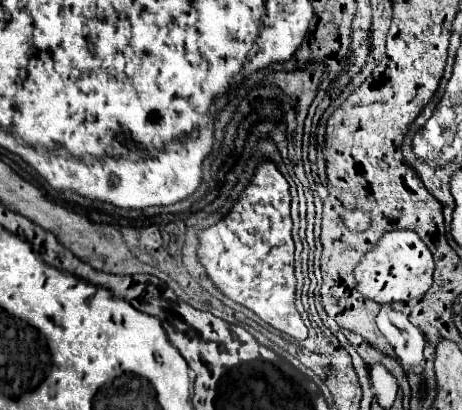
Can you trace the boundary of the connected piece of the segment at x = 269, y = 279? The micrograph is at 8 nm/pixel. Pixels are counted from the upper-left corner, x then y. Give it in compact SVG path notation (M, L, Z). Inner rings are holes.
M271 162L261 164L229 216L199 232L201 246L197 254L209 278L225 296L253 310L263 322L279 332L285 332L295 340L305 340L307 328L295 308L295 246L291 240L289 202L289 184L283 174Z

